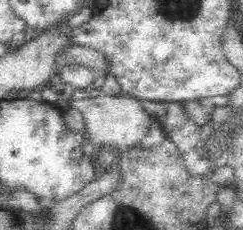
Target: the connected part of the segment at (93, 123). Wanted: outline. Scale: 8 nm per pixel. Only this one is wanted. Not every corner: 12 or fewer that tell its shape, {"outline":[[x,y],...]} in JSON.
{"outline":[[128,95],[69,99],[84,139],[117,152],[140,145],[156,120]]}

